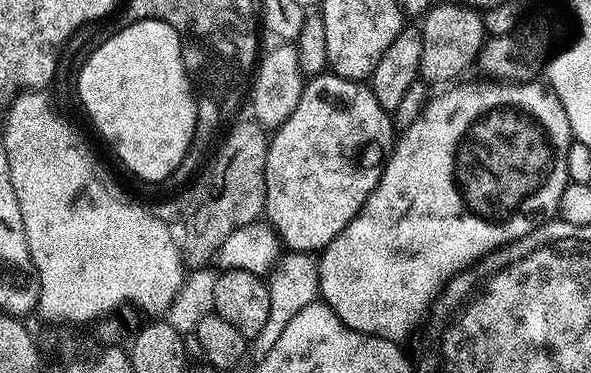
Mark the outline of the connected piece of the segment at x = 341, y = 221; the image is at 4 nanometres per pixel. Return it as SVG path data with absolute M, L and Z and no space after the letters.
M323 74L305 81L296 110L288 114L288 122L273 129L269 142L265 219L290 252L314 254L330 245L332 238L356 218L372 190L376 190L386 157L396 143L396 129L391 113L376 102L376 94L372 94L369 83Z

